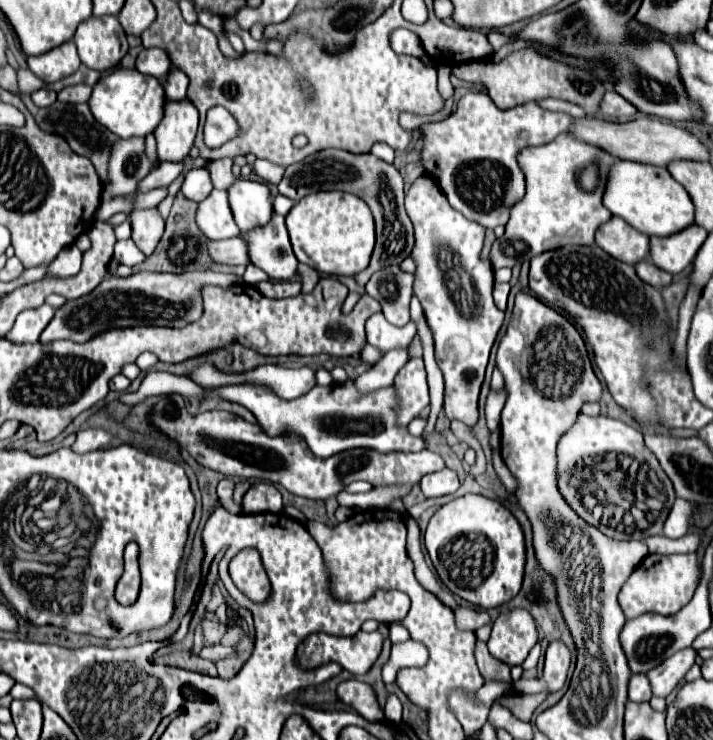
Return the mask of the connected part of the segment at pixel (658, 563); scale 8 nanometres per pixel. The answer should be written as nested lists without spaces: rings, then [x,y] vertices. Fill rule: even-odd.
[[[649,554],[629,576],[619,592],[619,604],[625,612],[625,618],[631,620],[641,616],[643,612],[655,612],[663,616],[671,616],[679,612],[693,596],[697,588],[697,554]]]

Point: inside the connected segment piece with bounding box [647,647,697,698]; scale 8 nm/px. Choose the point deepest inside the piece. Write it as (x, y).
(666, 676)

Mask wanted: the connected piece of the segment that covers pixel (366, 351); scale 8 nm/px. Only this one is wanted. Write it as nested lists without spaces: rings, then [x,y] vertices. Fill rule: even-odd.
[[[367,344],[367,346],[361,350],[359,358],[367,362],[367,364],[377,364],[377,362],[381,360],[381,352],[379,352],[377,348],[373,348],[373,346]]]

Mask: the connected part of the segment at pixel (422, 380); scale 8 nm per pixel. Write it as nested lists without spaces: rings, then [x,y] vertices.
[[[423,358],[409,360],[397,372],[395,388],[401,398],[397,420],[401,426],[407,426],[415,416],[421,414],[425,406],[429,406],[429,388],[427,388],[427,374],[423,366]]]

